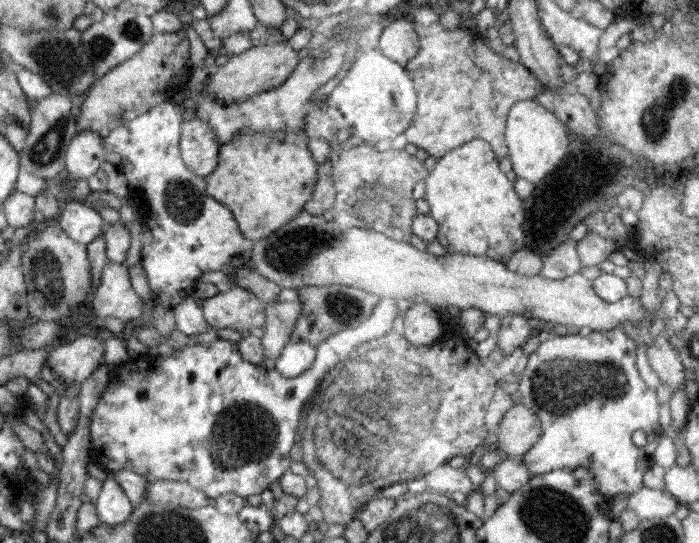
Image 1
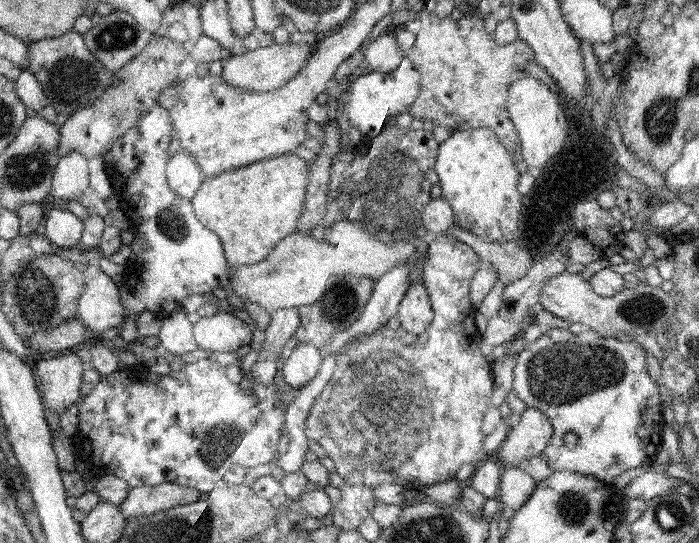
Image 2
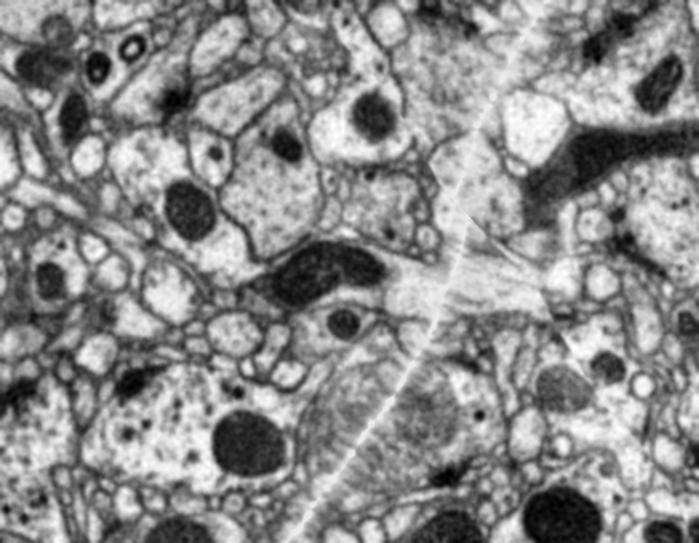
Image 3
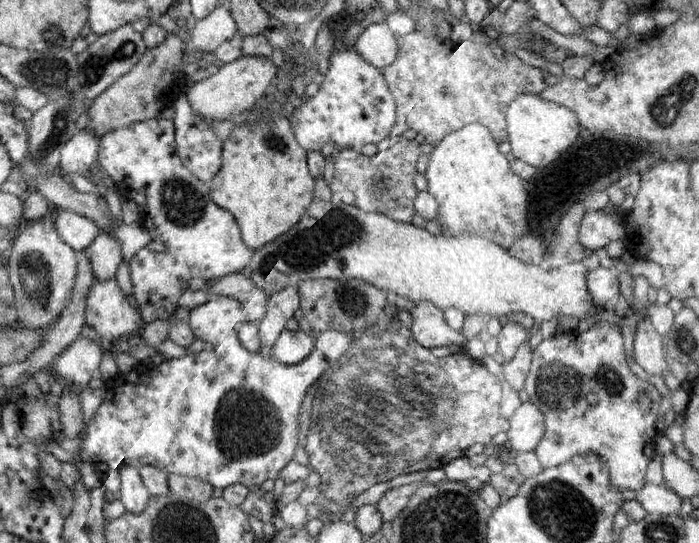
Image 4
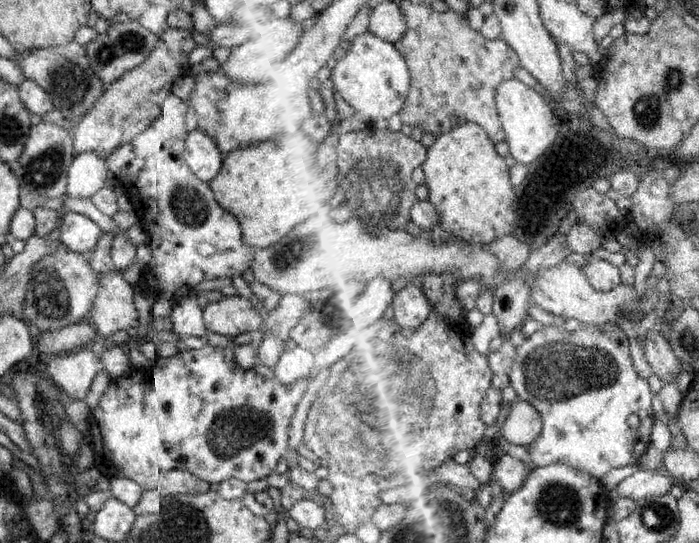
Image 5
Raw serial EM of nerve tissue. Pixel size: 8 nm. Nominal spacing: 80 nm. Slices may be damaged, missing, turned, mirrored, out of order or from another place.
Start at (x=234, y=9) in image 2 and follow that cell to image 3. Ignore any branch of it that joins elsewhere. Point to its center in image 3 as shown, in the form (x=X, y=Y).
(x=222, y=39)

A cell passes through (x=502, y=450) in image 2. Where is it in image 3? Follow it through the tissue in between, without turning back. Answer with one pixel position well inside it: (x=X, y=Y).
(x=528, y=431)

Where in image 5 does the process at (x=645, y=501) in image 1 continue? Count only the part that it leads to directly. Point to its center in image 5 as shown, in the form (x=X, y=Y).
(x=645, y=483)

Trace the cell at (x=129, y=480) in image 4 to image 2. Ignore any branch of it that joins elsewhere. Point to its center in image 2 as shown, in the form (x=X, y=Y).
(x=104, y=525)

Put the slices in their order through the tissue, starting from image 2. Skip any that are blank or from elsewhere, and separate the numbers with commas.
2, 5, 1, 4, 3

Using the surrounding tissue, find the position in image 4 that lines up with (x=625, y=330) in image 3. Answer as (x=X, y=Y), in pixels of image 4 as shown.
(x=624, y=340)

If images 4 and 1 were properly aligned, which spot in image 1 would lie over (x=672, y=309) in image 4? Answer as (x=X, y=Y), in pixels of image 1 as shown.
(x=683, y=313)

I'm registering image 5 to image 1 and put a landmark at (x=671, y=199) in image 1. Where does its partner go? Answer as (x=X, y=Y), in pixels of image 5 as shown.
(x=664, y=183)

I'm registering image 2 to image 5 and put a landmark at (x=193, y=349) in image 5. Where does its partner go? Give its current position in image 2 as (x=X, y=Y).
(x=184, y=363)

